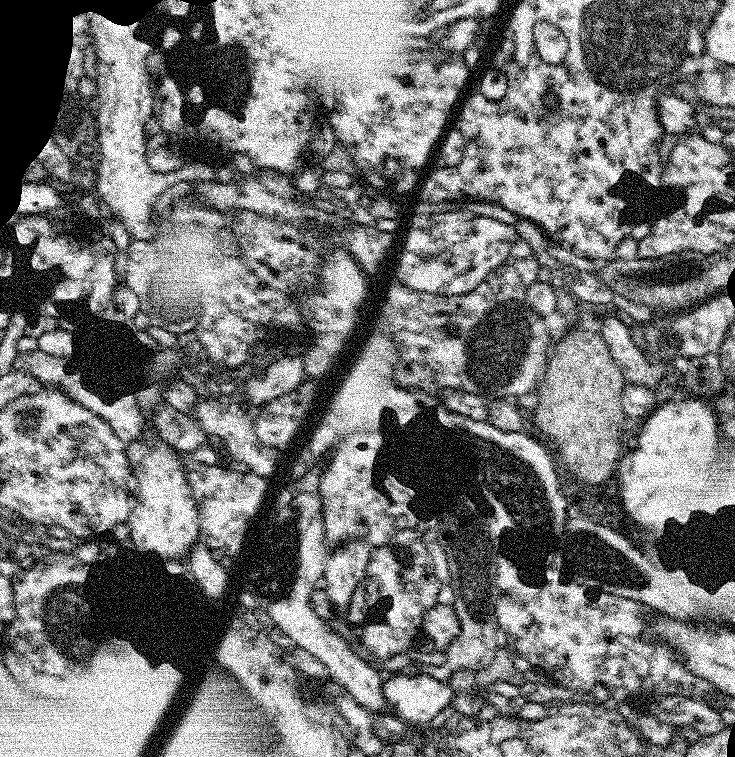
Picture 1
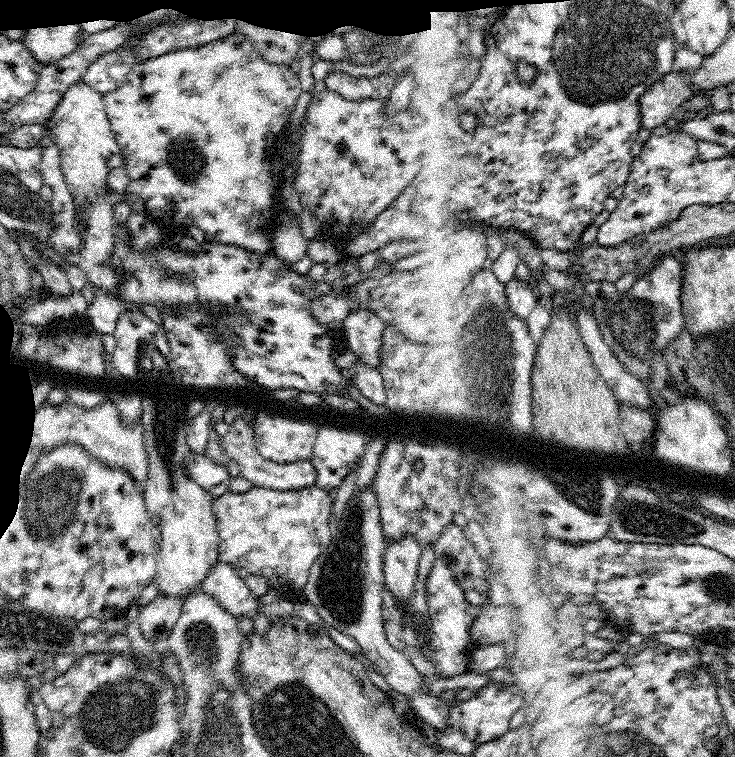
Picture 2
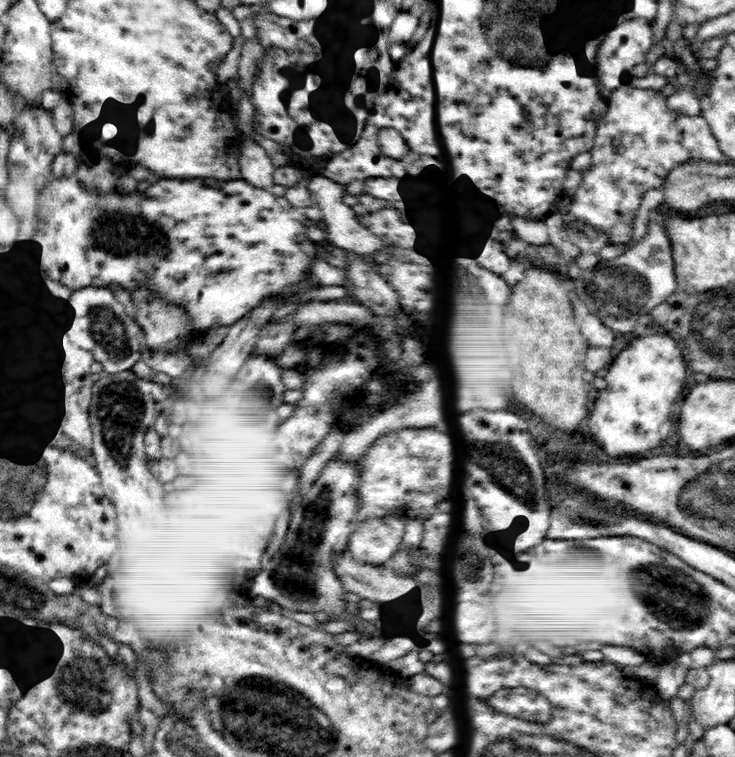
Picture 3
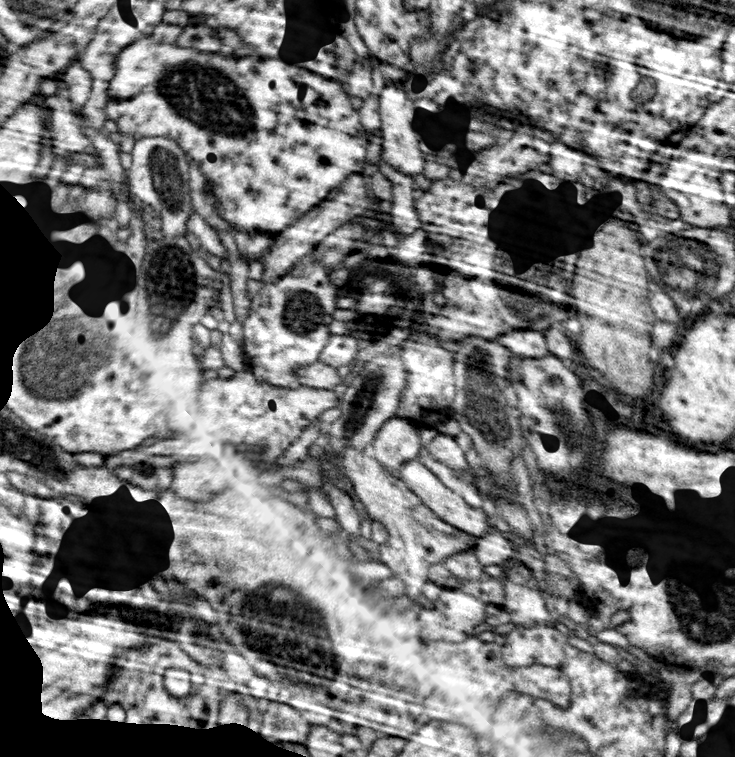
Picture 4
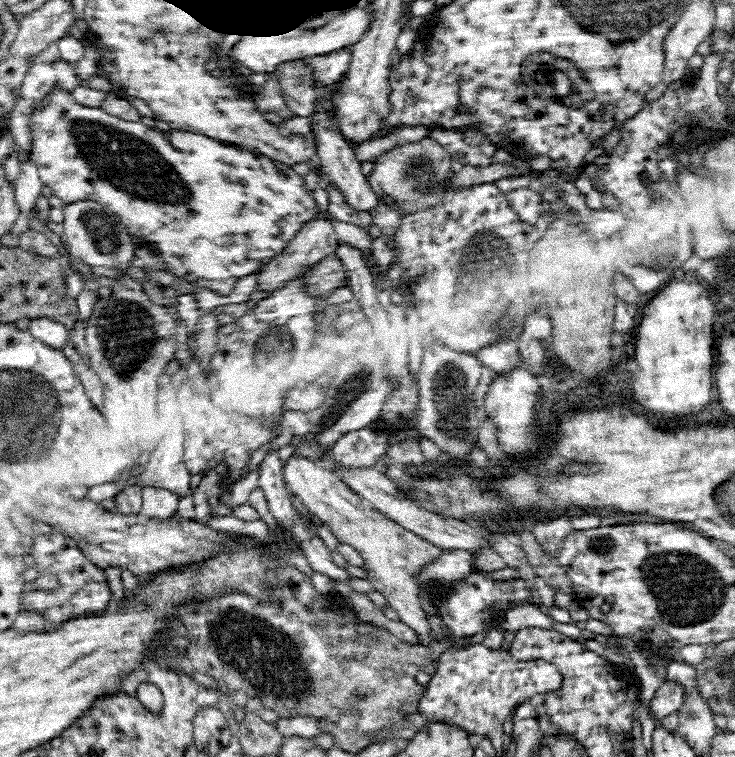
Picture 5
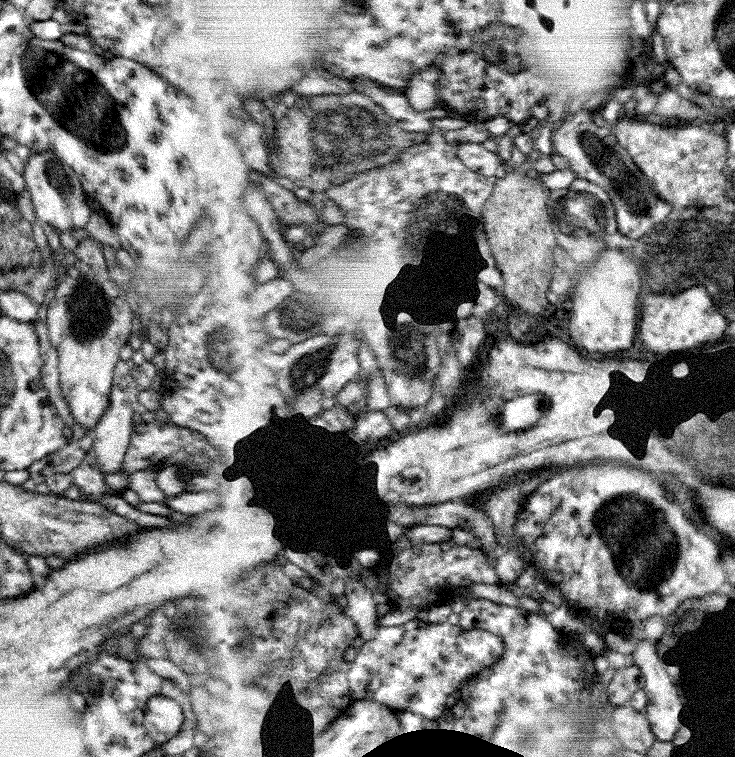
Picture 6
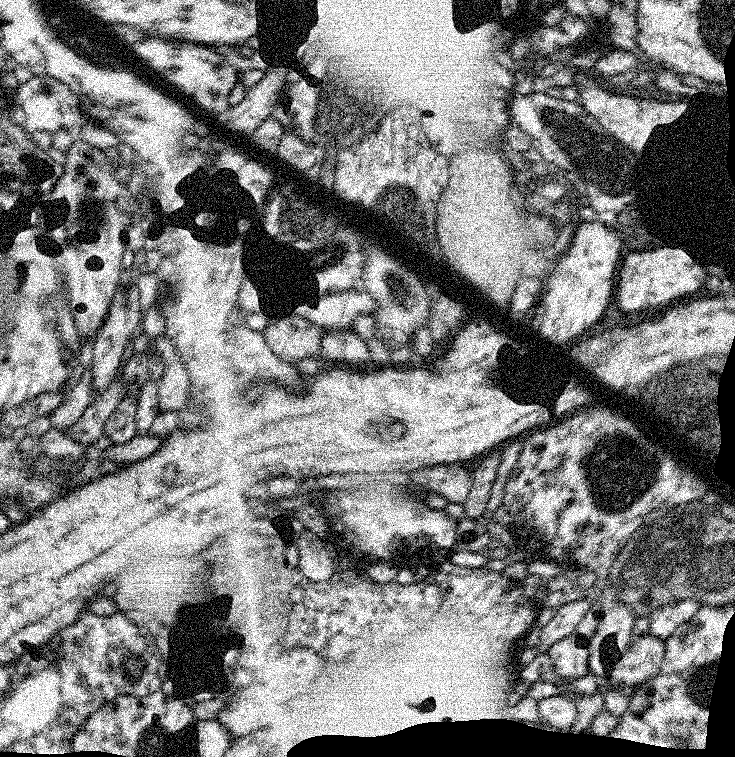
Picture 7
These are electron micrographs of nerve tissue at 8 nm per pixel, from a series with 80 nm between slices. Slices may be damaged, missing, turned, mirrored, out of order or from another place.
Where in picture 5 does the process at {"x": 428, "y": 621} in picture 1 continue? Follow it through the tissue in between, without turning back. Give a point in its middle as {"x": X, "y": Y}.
{"x": 388, "y": 548}

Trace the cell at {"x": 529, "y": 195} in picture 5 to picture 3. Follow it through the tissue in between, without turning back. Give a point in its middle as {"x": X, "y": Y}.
{"x": 489, "y": 253}

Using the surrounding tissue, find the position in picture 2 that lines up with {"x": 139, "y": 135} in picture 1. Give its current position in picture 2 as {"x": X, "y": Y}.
{"x": 111, "y": 227}

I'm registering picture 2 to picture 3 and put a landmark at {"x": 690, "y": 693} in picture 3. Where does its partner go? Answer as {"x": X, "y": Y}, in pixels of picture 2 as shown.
{"x": 734, "y": 675}

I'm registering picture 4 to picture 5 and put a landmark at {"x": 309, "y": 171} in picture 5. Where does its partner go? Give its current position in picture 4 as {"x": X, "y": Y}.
{"x": 364, "y": 106}

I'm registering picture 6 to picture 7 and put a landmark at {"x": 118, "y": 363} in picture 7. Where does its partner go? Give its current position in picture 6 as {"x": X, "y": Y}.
{"x": 126, "y": 430}

